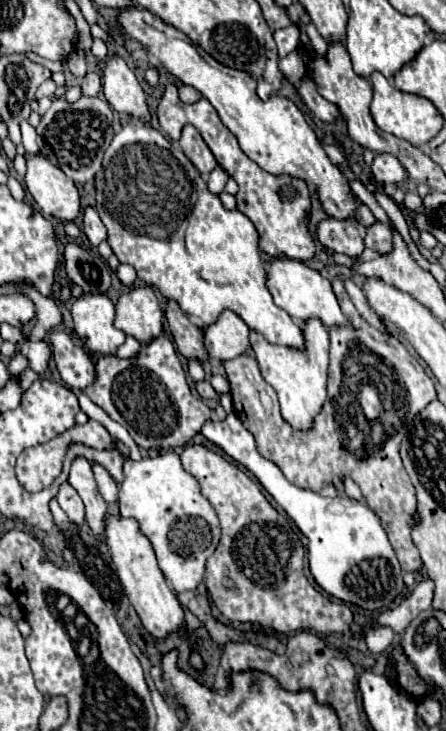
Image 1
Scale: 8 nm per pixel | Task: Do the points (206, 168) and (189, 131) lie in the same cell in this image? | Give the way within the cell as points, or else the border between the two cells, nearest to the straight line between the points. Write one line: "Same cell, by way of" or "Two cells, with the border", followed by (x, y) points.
Same cell, by way of (192, 154)

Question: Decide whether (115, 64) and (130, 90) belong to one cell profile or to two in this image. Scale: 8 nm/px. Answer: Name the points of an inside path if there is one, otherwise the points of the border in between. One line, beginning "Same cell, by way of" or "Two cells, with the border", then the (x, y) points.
Same cell, by way of (124, 86)

